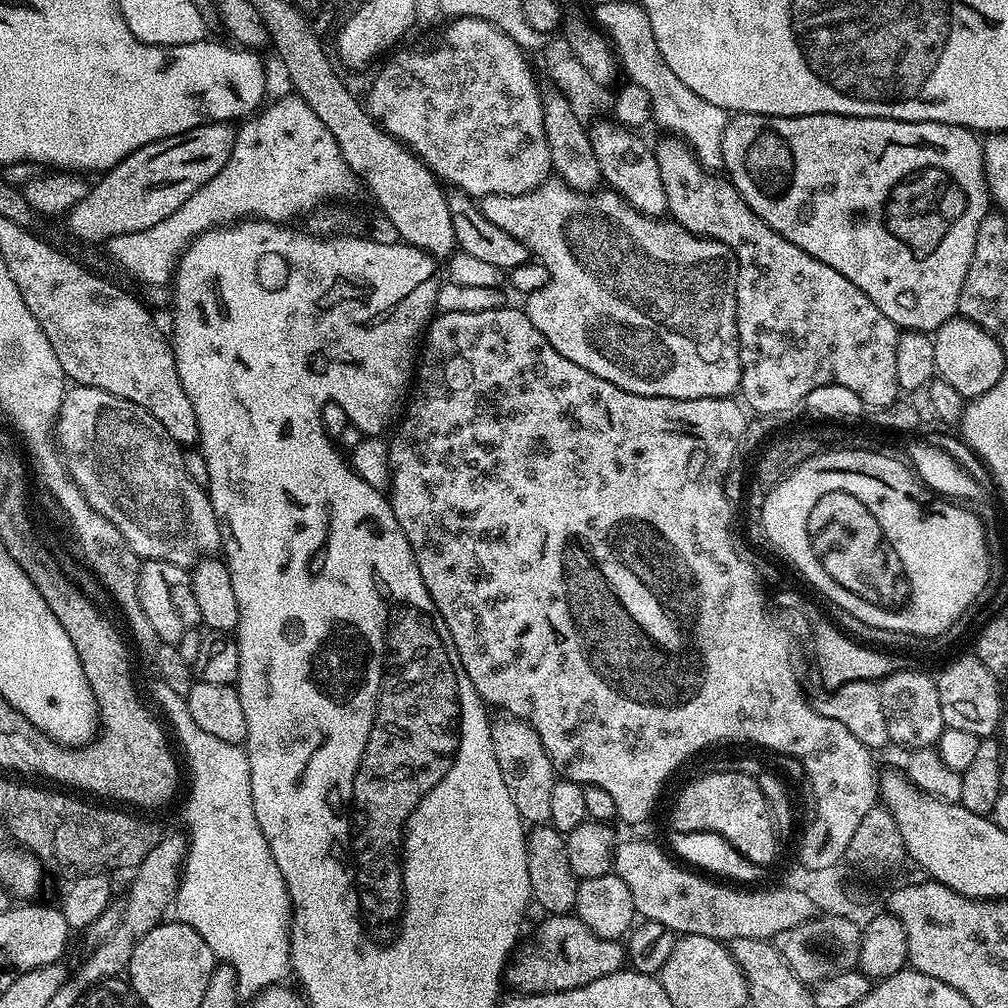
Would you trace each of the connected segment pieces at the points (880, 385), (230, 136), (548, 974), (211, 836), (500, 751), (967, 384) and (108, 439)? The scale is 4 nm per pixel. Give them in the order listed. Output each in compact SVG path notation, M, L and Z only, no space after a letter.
M676 138L664 139L668 140L661 142L660 148L655 149L655 154L658 170L662 174L662 183L666 190L667 215L675 223L683 226L690 234L702 236L705 240L722 242L732 251L736 278L736 329L740 343L740 386L738 392L739 395L744 395L745 401L743 400L743 403L749 409L752 407L753 413L775 417L776 412L788 412L791 408L800 408L807 394L815 387L836 384L838 387L845 387L846 390L852 391L860 399L861 405L867 406L869 409L890 406L901 395L898 386L898 366L896 365L898 362L898 342L902 335L901 329L897 328L894 322L890 322L890 318L886 318L886 314L882 314L882 310L878 310L878 306L874 306L874 302L870 302L870 298L866 298L866 294L862 294L862 290L858 290L858 286L854 286L854 282L850 282L850 278L838 274L838 270L834 270L834 266L826 266L826 262L818 262L818 258L806 254L806 250L798 250L798 246L794 246L794 242L782 238L782 234L778 234L769 224L762 222L762 218L758 218L758 214L754 214L754 210L750 210L750 206L742 198L742 194L738 194L738 190L732 185L731 180L720 174L709 174L701 166L688 144Z
M221 122L218 124L203 124L194 130L185 132L178 136L171 136L165 140L159 140L153 144L142 146L134 150L122 162L118 162L113 168L99 177L100 184L93 183L88 191L88 196L79 201L66 216L68 224L72 227L74 235L82 240L100 240L106 242L111 236L118 234L134 234L138 230L150 230L150 226L158 226L162 218L170 218L186 198L190 198L230 158L230 150L234 150L236 141L236 128L231 123Z
M575 914L549 916L535 932L532 945L521 947L511 957L506 969L507 983L512 983L517 993L574 990L578 986L586 986L586 982L594 982L594 978L614 974L625 967L625 945L620 940L598 938L598 934L594 934L594 930L590 930L590 926L583 924Z
M165 682L159 686L156 700L164 711L163 719L170 728L172 723L172 728L184 747L188 768L192 771L192 789L188 792L188 805L184 808L184 816L188 819L187 851L180 873L180 889L176 892L174 901L175 919L198 930L198 934L202 934L202 942L210 946L217 961L234 966L241 997L253 998L268 988L277 987L290 976L292 903L286 882L282 878L282 870L278 870L278 862L274 862L274 854L270 854L270 846L266 838L262 838L258 818L254 818L248 754L241 745L221 742L214 738L214 734L202 730L202 726L198 726L198 722L194 722L190 715L187 699L176 694Z
M500 718L492 724L492 745L494 758L498 758L498 770L506 778L506 790L518 806L518 814L525 825L535 826L550 821L550 797L557 782L556 771L538 738L538 734L524 720Z
M953 318L941 328L936 329L932 336L934 342L934 362L936 376L950 382L958 394L966 398L975 398L986 394L990 386L994 386L1006 374L1006 357L1002 354L1002 346L982 326L963 318Z
M72 386L65 391L55 431L70 474L86 494L86 502L90 502L102 518L110 518L110 522L122 530L122 538L126 538L141 561L160 560L188 570L221 551L220 522L214 514L207 491L190 478L184 461L185 449L170 438L154 414L106 390Z

